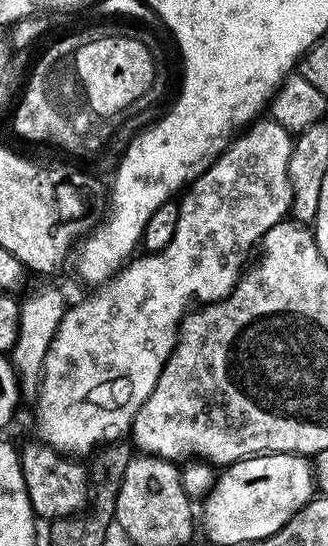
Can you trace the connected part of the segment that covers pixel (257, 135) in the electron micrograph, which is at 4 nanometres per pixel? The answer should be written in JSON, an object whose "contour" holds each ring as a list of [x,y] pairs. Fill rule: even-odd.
{"contour":[[[273,120],[255,121],[253,124],[245,127],[235,137],[234,141],[226,147],[224,153],[216,158],[213,164],[205,170],[195,182],[191,182],[188,189],[181,195],[178,202],[178,211],[180,220],[176,224],[176,236],[168,244],[168,248],[157,252],[143,253],[143,258],[135,257],[126,263],[114,277],[107,282],[101,283],[83,302],[78,302],[67,309],[65,316],[62,317],[60,328],[56,328],[56,336],[44,356],[42,365],[42,376],[38,383],[38,393],[34,406],[34,422],[38,425],[37,437],[52,449],[60,454],[67,456],[82,456],[78,454],[93,455],[99,448],[113,444],[119,440],[125,439],[130,433],[130,425],[134,422],[136,412],[152,396],[152,388],[156,388],[156,380],[160,380],[160,372],[164,372],[164,364],[170,358],[170,353],[174,350],[174,345],[178,343],[178,328],[182,325],[182,319],[190,313],[191,310],[212,302],[219,302],[222,298],[227,298],[238,285],[238,279],[243,273],[244,265],[242,261],[246,258],[246,253],[250,249],[257,247],[262,241],[262,237],[277,222],[283,221],[290,214],[290,201],[294,193],[290,187],[290,177],[288,176],[288,160],[294,147],[292,135],[284,127]]]}

